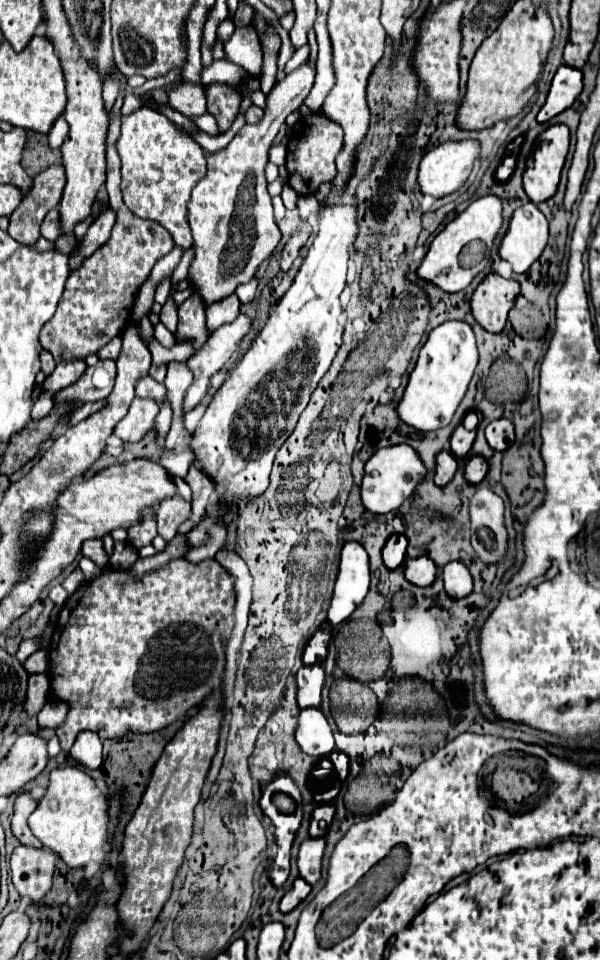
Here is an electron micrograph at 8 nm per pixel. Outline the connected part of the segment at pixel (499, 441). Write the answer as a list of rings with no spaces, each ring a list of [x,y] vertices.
[[[500,418],[500,420],[492,420],[486,426],[486,440],[490,444],[490,448],[504,452],[512,442],[514,442],[514,426],[510,420]]]

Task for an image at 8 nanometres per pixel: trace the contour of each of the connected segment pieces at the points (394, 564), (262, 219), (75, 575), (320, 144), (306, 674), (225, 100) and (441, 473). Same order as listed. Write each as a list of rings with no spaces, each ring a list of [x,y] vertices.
[[[392,534],[388,538],[388,542],[382,548],[382,558],[390,570],[396,570],[402,566],[406,558],[406,546],[408,546],[408,540],[404,534]]]
[[[306,60],[302,66],[298,66],[290,74],[286,74],[284,80],[276,82],[272,92],[266,96],[266,108],[264,108],[262,120],[254,126],[242,126],[224,150],[220,150],[216,154],[208,154],[206,176],[192,188],[192,194],[188,200],[188,224],[192,230],[192,238],[194,238],[194,242],[192,242],[194,258],[188,268],[188,282],[190,282],[192,292],[198,294],[206,306],[232,296],[236,292],[238,284],[250,282],[254,278],[258,266],[274,252],[274,248],[280,242],[282,234],[280,234],[278,224],[274,222],[272,202],[270,202],[270,194],[266,190],[268,182],[264,176],[264,170],[268,164],[268,150],[270,150],[280,126],[286,122],[286,118],[292,112],[298,112],[300,106],[304,104],[308,92],[314,86],[314,76],[316,76],[316,68],[312,68],[310,62]]]
[[[77,567],[71,575],[69,575],[62,583],[63,588],[66,590],[69,596],[71,596],[76,590],[84,584],[84,574],[81,569]]]
[[[324,114],[302,116],[292,128],[292,136],[288,142],[288,156],[286,156],[286,170],[290,174],[288,186],[292,186],[298,196],[316,194],[322,182],[334,180],[334,160],[340,148],[342,148],[342,128],[338,128],[338,124],[328,120]]]
[[[314,664],[314,666],[302,666],[296,674],[298,682],[298,706],[300,708],[310,708],[310,706],[320,706],[320,696],[322,696],[322,686],[324,686],[324,670]]]
[[[210,84],[206,88],[206,110],[216,118],[218,132],[224,134],[230,130],[232,122],[240,114],[240,104],[242,104],[242,94],[228,84]]]
[[[442,450],[442,452],[436,456],[436,472],[434,472],[434,482],[436,482],[436,486],[446,486],[448,480],[454,476],[456,468],[458,468],[458,464],[456,464],[454,454]]]

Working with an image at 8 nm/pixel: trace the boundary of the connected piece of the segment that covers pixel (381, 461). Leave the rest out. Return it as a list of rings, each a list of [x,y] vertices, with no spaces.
[[[408,444],[380,448],[364,464],[364,478],[360,486],[362,504],[372,514],[388,514],[396,510],[416,490],[418,482],[424,476],[426,476],[426,466],[422,464],[418,454]]]

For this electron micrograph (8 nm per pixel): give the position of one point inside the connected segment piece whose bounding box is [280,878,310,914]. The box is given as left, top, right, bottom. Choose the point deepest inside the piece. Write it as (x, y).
(300, 890)

